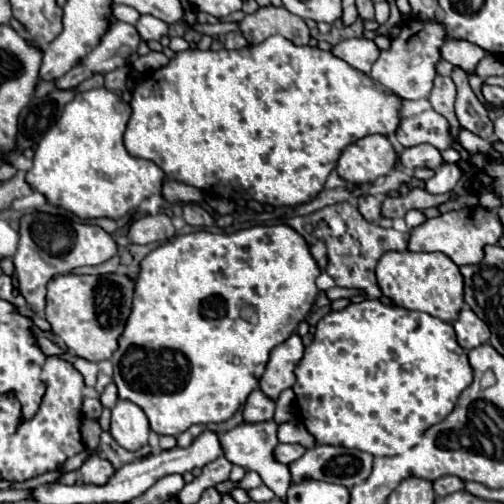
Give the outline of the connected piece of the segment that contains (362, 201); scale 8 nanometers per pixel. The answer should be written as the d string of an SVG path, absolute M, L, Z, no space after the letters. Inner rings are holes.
M372 195L358 197L358 209L360 209L362 217L364 217L366 221L370 221L370 223L382 219L380 207L382 207L382 199L380 199L380 197L372 197Z

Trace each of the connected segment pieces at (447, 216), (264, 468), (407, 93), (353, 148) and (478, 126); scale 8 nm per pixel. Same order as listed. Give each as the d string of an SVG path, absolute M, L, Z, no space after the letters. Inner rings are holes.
M472 207L472 209L442 213L440 217L428 219L420 227L414 227L410 233L408 251L426 251L426 253L440 251L460 267L460 265L480 263L484 257L484 245L496 245L500 237L502 237L502 223L498 215L482 207Z
M274 421L242 423L242 425L230 429L228 433L220 435L220 447L224 447L224 457L226 457L232 465L240 465L240 467L244 467L246 471L256 471L256 473L262 477L264 485L270 487L282 503L286 503L284 495L286 495L286 491L288 491L288 487L290 487L290 473L288 473L288 467L282 465L282 463L278 463L278 461L274 459L274 455L272 455L274 447L278 445L276 427L278 427L278 425L276 425Z
M408 19L402 23L402 33L392 39L392 47L388 51L382 51L378 61L374 63L370 77L402 99L424 99L432 91L432 81L436 77L436 63L440 61L440 45L444 43L446 37L446 27L442 23L434 21L414 21Z
M368 135L348 145L336 165L338 175L350 185L372 183L396 165L396 149L384 135Z
M460 67L452 69L452 81L456 83L458 97L456 97L456 117L460 125L482 139L488 139L494 133L494 125L488 119L488 111L482 107L478 97L474 95L470 83L468 83L468 73Z

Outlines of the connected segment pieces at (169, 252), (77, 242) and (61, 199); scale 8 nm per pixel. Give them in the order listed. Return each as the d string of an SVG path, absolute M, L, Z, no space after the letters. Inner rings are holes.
M258 225L250 229L242 229L236 233L210 233L210 231L196 231L196 233L186 233L178 235L176 239L156 247L150 251L142 261L140 261L140 273L134 279L136 291L134 291L134 301L132 301L132 313L128 317L128 323L118 339L118 349L112 355L112 365L114 365L114 383L118 385L118 395L120 399L128 399L136 403L148 417L152 431L160 435L180 435L186 431L190 425L208 425L208 423L222 423L230 419L240 405L244 405L246 397L258 387L258 381L264 373L264 367L268 363L270 351L284 343L294 329L304 321L308 311L312 309L318 287L316 287L316 275L320 275L320 267L310 255L308 243L304 237L288 225Z
M26 213L20 219L20 243L14 255L16 277L20 285L20 295L26 299L34 313L44 311L46 283L54 275L62 275L82 265L100 265L118 253L118 245L110 233L98 225L78 223L64 217L54 217L48 213Z
M104 87L80 91L38 143L32 169L26 173L28 185L42 193L52 205L80 219L120 219L150 195L160 195L162 169L148 159L128 155L124 149L122 135L130 113L130 105Z

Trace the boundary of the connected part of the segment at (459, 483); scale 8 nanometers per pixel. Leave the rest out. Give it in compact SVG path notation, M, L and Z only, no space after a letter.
M454 475L440 477L440 479L434 481L434 491L440 497L450 495L450 493L456 493L456 491L462 491L462 489L464 489L464 481L460 477L454 477Z

